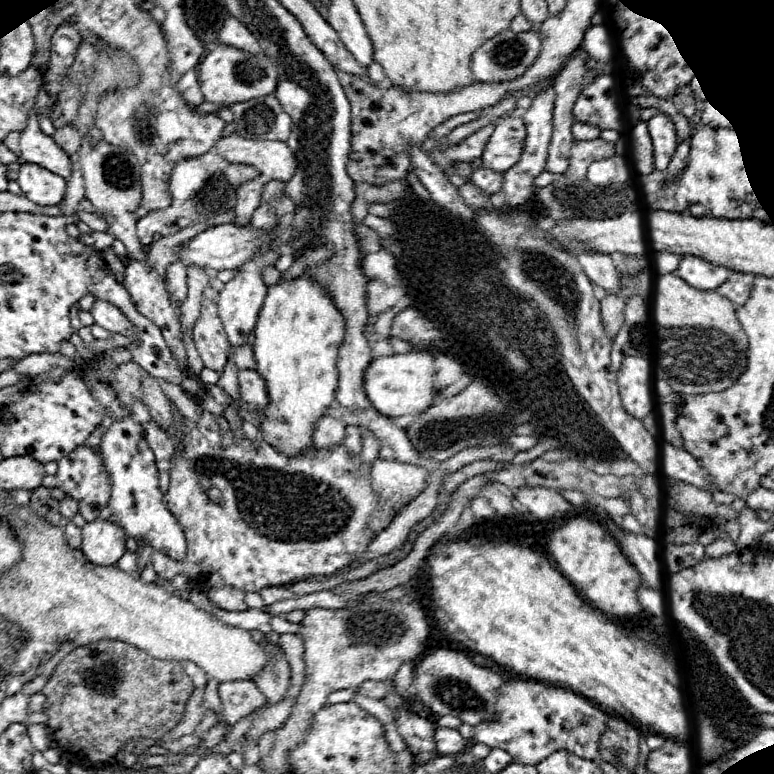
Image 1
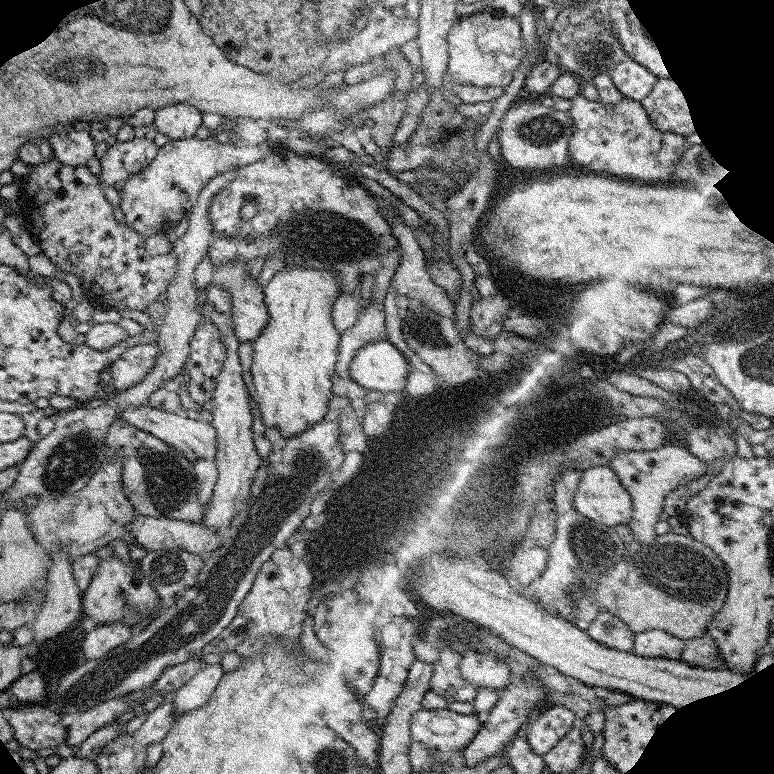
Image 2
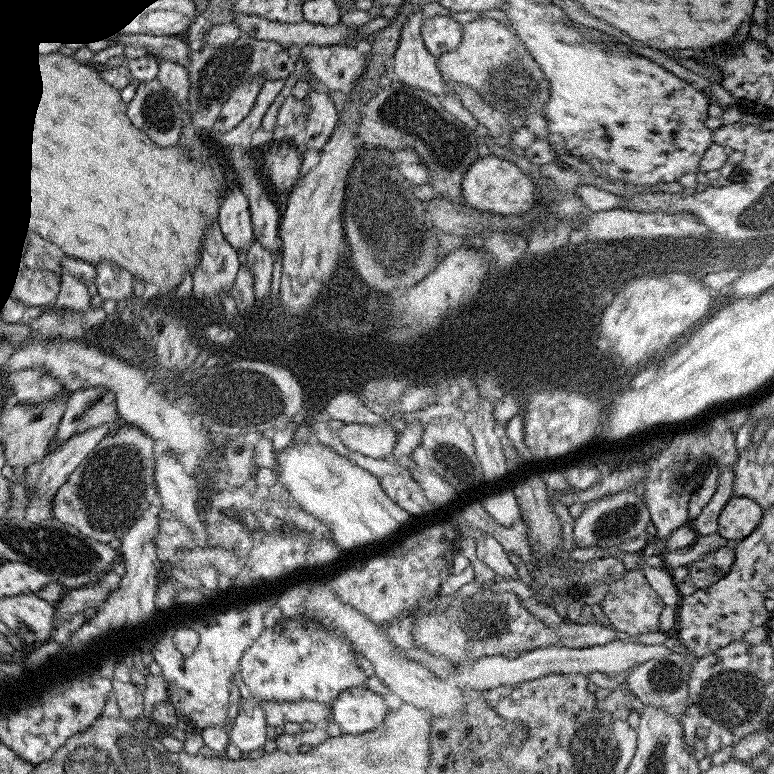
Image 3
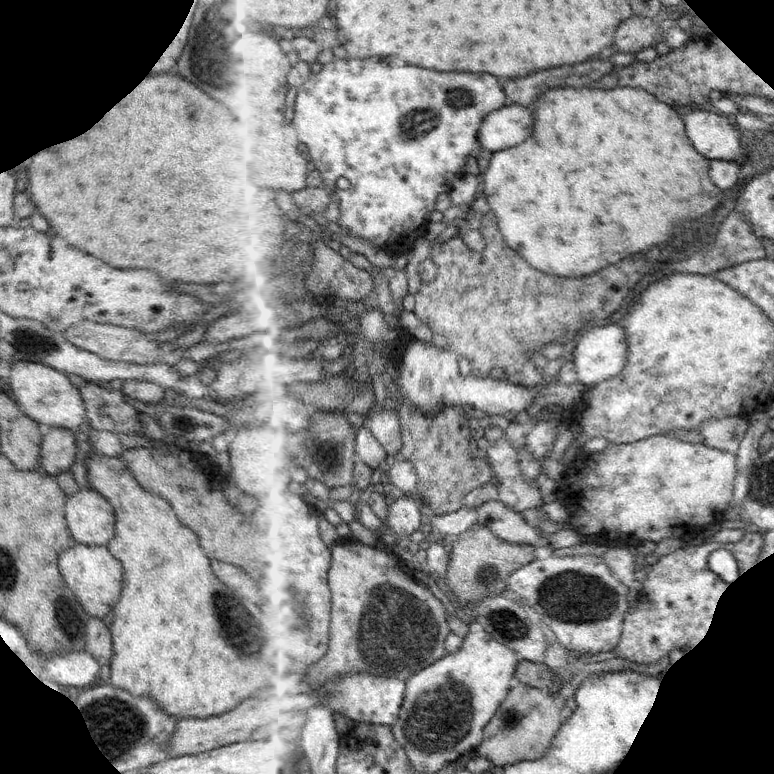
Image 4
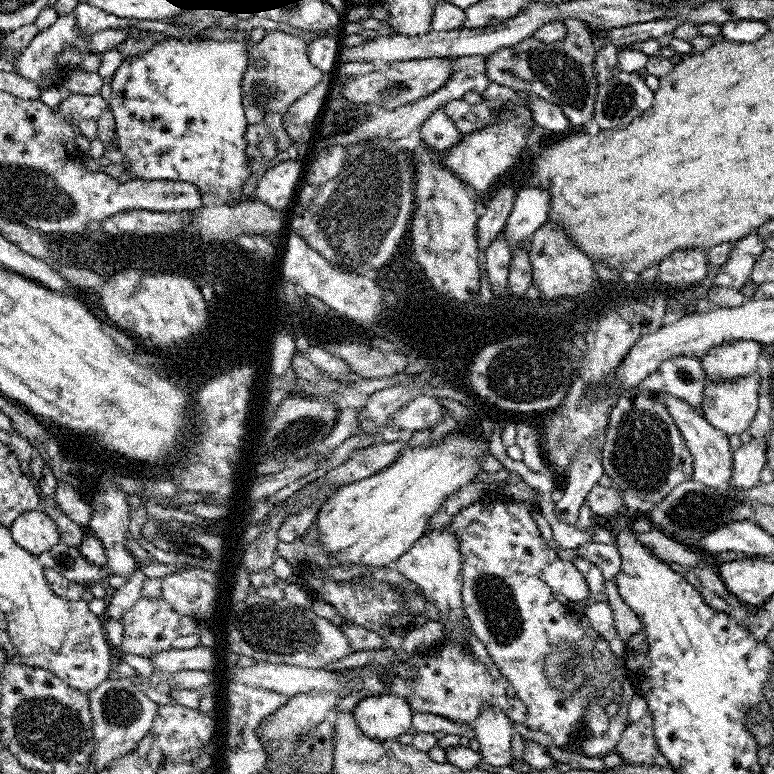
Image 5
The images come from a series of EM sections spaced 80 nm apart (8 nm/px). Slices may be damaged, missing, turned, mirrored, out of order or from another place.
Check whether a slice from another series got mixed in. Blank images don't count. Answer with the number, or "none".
4

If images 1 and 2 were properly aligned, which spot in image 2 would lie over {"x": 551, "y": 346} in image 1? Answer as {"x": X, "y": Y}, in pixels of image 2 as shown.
{"x": 495, "y": 467}

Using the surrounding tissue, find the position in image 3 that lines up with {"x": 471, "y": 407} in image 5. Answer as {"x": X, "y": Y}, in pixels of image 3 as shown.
{"x": 298, "y": 430}

